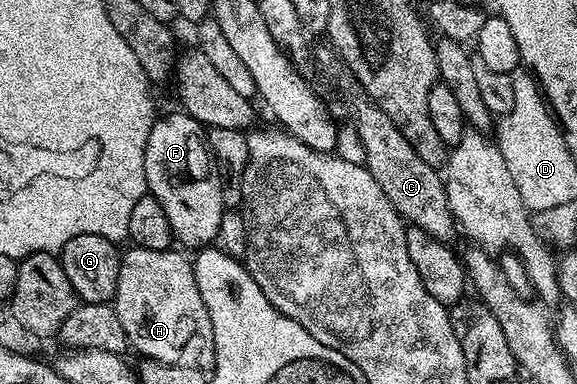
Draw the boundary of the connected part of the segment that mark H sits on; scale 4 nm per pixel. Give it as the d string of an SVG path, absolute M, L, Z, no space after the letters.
M131 247L128 253L122 254L117 275L117 291L113 298L113 308L117 319L121 319L121 327L125 327L125 335L130 348L136 349L140 358L149 361L160 361L166 365L174 365L184 360L183 352L194 341L206 342L211 335L211 320L205 307L205 299L201 299L201 291L197 287L195 267L181 254L171 249L153 251Z

